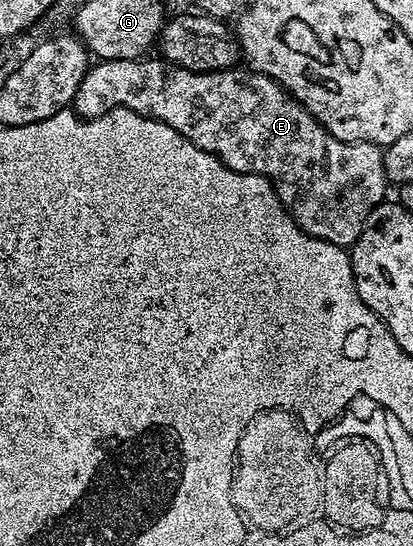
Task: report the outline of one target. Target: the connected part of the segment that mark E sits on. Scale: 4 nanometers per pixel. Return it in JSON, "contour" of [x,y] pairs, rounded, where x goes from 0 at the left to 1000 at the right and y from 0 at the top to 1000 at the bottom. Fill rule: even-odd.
{"contour":[[[395,106],[358,108],[225,115],[172,187],[184,211],[199,220],[225,220],[278,198],[310,198],[356,220],[392,223],[431,238],[446,256],[523,286],[557,311],[591,315],[598,322],[639,322],[668,350],[673,372],[707,396],[709,412],[734,430],[755,432],[770,443],[814,447],[828,458],[860,447],[891,394],[913,374],[932,372],[930,350],[944,344],[939,321],[930,315],[930,280],[913,266],[850,264],[809,253],[809,245],[789,240],[785,229],[772,227],[690,161],[627,132],[472,132],[409,117]]]}

